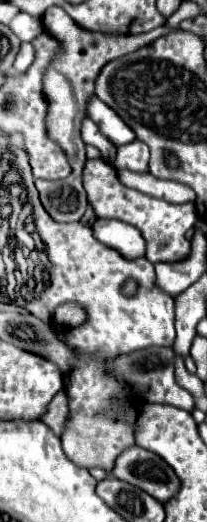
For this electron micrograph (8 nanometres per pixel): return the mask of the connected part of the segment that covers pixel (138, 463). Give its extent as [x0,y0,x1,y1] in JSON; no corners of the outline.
[111,445,179,503]

